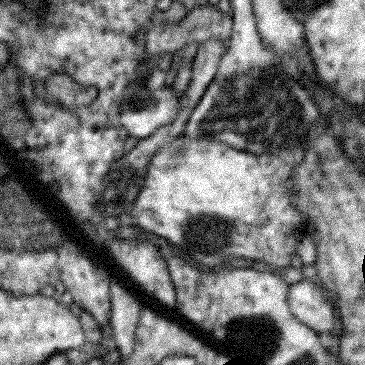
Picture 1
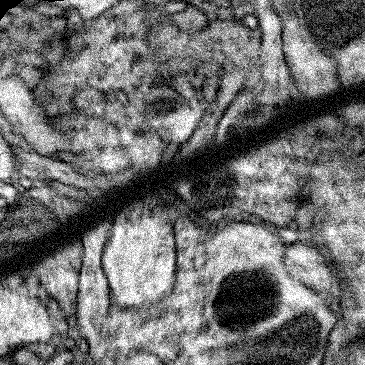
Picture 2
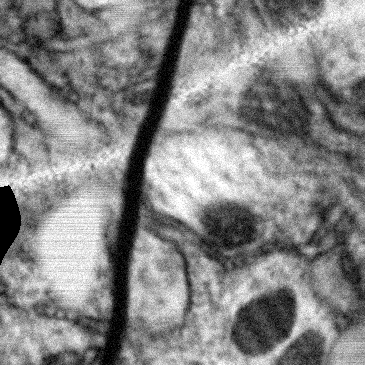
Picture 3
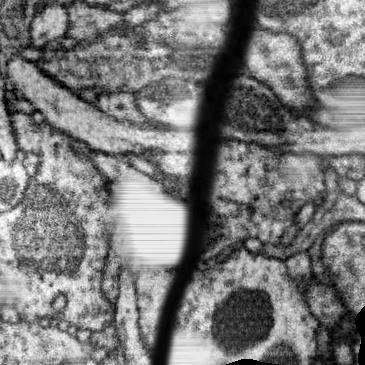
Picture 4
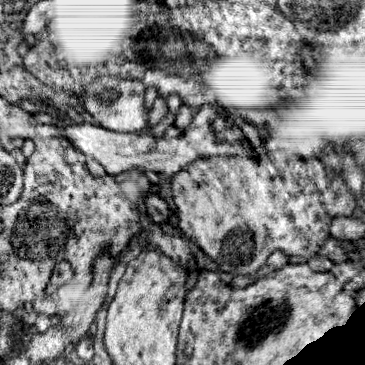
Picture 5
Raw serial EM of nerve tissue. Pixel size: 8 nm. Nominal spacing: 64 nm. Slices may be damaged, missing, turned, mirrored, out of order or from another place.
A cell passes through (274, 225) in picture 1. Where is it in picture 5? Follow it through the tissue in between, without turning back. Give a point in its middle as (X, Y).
(239, 213)

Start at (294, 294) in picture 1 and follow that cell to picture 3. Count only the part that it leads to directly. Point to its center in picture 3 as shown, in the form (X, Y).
(329, 281)

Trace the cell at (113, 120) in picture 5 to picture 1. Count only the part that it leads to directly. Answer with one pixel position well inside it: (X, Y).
(153, 110)

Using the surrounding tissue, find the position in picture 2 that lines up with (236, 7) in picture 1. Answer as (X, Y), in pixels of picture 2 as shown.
(263, 27)

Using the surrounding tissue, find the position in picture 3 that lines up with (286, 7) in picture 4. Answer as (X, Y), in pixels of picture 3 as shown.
(287, 16)

